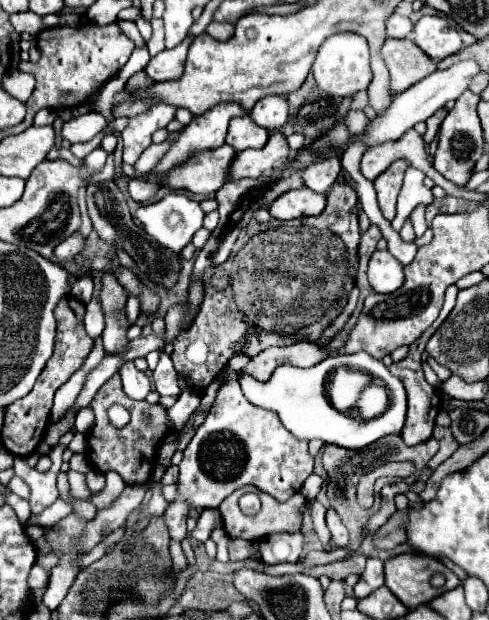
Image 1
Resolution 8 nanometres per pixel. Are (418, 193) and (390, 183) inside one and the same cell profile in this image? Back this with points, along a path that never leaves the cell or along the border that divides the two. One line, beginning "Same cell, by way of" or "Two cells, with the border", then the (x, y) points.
Two cells, with the border (390, 220), (395, 218), (397, 212), (397, 199), (403, 184), (404, 172), (409, 168), (409, 166)

